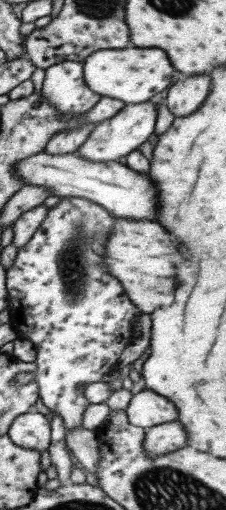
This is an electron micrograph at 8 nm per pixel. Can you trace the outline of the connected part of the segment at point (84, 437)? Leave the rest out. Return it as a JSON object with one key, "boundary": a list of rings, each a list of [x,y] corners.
{"boundary":[[[79,426],[64,432],[64,442],[77,465],[94,474],[98,456],[98,441],[94,430]]]}

